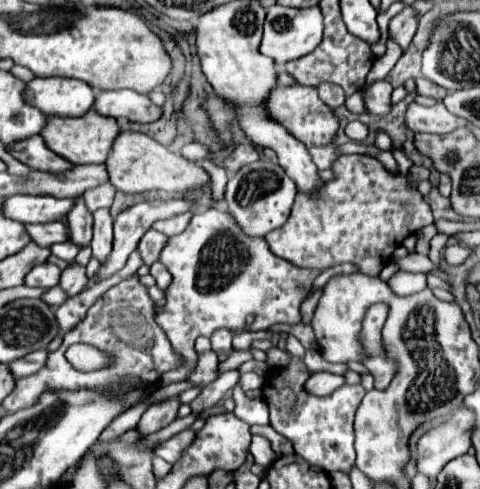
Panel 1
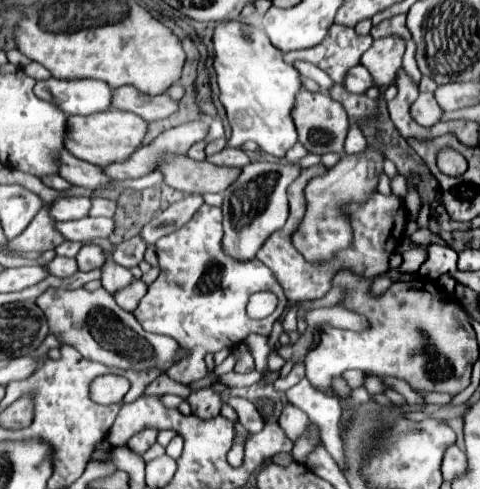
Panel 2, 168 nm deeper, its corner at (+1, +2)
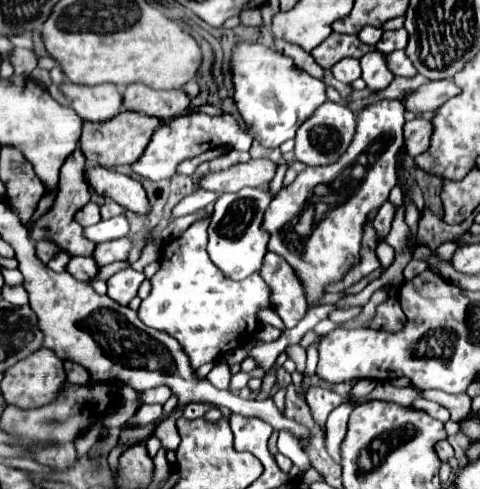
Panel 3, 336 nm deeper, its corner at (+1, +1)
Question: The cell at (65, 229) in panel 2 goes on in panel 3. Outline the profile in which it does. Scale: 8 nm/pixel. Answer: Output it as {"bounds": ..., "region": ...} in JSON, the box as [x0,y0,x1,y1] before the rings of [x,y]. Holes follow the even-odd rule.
{"bounds":[85,214,129,244],"region":[[[119,214],[111,220],[101,220],[99,224],[85,228],[85,236],[97,244],[115,240],[115,238],[123,238],[123,236],[127,236],[127,232],[129,232],[129,226],[127,226],[125,214]]]}

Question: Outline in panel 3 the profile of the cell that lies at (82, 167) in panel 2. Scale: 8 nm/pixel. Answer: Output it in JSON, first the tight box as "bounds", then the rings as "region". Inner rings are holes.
{"bounds":[87,166,151,216],"region":[[[101,166],[87,170],[87,178],[97,194],[113,198],[125,210],[139,216],[147,216],[151,212],[151,202],[139,180]]]}

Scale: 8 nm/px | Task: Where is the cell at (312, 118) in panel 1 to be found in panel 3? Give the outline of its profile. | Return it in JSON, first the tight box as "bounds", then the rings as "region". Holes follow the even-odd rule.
{"bounds":[293,102,357,166],"region":[[[325,102],[297,130],[295,150],[293,150],[295,160],[305,166],[327,166],[327,164],[337,162],[337,158],[341,158],[341,154],[345,154],[345,150],[349,148],[349,142],[353,140],[353,134],[355,134],[355,126],[357,126],[357,120],[351,108],[335,104],[335,102]]]}

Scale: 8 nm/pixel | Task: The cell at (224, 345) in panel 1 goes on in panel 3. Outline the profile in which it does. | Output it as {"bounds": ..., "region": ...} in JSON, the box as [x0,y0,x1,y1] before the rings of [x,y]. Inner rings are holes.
{"bounds":[206,364,231,390],"region":[[[218,364],[214,366],[206,376],[207,380],[220,390],[229,388],[231,377],[230,368],[227,364]]]}

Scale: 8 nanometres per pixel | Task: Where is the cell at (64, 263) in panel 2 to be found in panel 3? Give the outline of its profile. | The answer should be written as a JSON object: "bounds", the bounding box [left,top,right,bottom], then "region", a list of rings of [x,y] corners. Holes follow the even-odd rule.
{"bounds":[67,258,99,282],"region":[[[71,258],[71,262],[67,264],[67,272],[83,282],[97,278],[97,270],[99,266],[93,258]]]}

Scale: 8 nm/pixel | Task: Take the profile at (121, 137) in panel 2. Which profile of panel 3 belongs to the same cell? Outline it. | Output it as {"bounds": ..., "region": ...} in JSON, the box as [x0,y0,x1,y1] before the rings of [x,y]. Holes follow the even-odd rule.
{"bounds":[79,110,159,168],"region":[[[123,110],[115,118],[111,118],[109,122],[85,122],[83,134],[79,140],[79,148],[83,150],[87,160],[95,160],[95,164],[99,164],[99,166],[105,166],[105,168],[119,166],[119,164],[131,166],[145,152],[157,126],[159,126],[159,120],[153,116]]]}

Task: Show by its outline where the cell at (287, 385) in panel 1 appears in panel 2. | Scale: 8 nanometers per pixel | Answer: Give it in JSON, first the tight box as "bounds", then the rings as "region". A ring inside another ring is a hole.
{"bounds":[291,425,321,463],"region":[[[309,425],[309,427],[305,429],[305,433],[303,433],[303,435],[295,441],[295,445],[293,445],[293,451],[291,451],[293,459],[299,461],[299,463],[307,461],[309,453],[311,453],[319,443],[321,443],[321,439],[319,439],[319,427],[317,427],[317,425]]]}

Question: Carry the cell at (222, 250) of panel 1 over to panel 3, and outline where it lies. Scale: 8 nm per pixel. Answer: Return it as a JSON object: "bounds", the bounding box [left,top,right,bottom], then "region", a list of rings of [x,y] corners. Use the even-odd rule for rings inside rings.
{"bounds":[139,218,271,370],"region":[[[209,218],[197,220],[183,232],[181,238],[163,244],[159,270],[151,278],[153,290],[139,308],[143,324],[171,334],[181,342],[195,370],[217,360],[225,352],[247,344],[259,326],[259,308],[271,306],[271,290],[259,274],[251,274],[243,282],[235,282],[227,280],[217,270],[205,250],[207,226]]]}

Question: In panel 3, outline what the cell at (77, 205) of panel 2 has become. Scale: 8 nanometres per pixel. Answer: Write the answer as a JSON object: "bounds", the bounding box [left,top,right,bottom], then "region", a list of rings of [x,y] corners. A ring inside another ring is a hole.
{"bounds":[77,202,101,228],"region":[[[89,202],[87,206],[83,206],[79,212],[77,212],[77,222],[81,222],[81,226],[83,228],[87,228],[87,226],[93,226],[93,224],[97,224],[99,220],[101,220],[101,214],[99,214],[99,206],[95,204],[95,202]]]}

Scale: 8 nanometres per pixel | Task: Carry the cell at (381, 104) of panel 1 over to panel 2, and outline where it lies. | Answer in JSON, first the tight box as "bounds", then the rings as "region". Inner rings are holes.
{"bounds":[345,65,373,95],"region":[[[357,65],[357,67],[353,67],[353,69],[347,73],[345,87],[347,87],[351,93],[365,95],[365,93],[373,87],[373,77],[371,77],[371,73],[369,73],[363,65]]]}

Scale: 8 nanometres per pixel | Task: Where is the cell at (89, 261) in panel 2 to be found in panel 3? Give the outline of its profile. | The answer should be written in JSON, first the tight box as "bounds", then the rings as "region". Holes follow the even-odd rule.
{"bounds":[93,236,133,266],"region":[[[127,236],[113,242],[103,242],[103,244],[97,244],[93,258],[97,258],[97,264],[101,266],[111,264],[111,262],[121,262],[121,260],[127,260],[131,246],[133,246],[133,240]]]}

